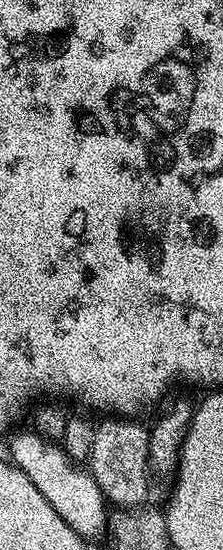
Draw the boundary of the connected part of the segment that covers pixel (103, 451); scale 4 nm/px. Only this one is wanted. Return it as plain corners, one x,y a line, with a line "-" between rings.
109,416
94,429
92,448
87,459
87,469
108,503
122,509
132,509
144,505
149,492
148,450
150,429
133,418

